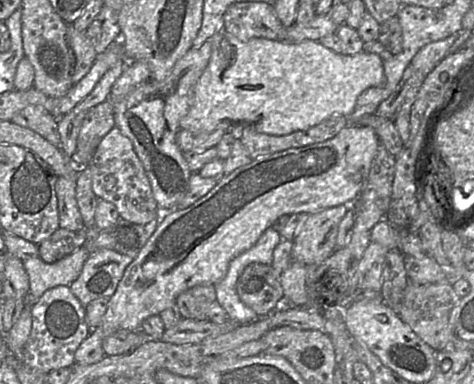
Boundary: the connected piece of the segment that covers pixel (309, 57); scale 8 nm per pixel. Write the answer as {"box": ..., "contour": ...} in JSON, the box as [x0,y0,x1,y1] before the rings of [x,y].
{"box":[180,30,385,136],"contour":[[[224,30],[206,41],[211,44],[211,56],[194,87],[190,109],[180,121],[180,129],[193,133],[210,133],[223,128],[237,134],[237,129],[244,125],[273,136],[306,131],[333,115],[350,116],[363,91],[383,86],[385,82],[384,62],[377,54],[363,51],[352,56],[339,54],[312,40],[293,42],[252,38],[241,41]]]}

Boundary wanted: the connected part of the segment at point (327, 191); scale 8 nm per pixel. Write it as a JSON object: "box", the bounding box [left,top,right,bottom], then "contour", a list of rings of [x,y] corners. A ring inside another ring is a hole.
{"box":[75,124,379,365],"contour":[[[349,124],[335,137],[324,142],[260,156],[230,174],[221,176],[205,196],[190,206],[162,213],[155,231],[126,267],[115,293],[110,297],[101,323],[91,330],[77,348],[75,363],[91,365],[101,361],[105,356],[102,344],[107,336],[118,330],[141,329],[145,319],[159,315],[174,305],[177,297],[191,287],[216,285],[226,275],[231,260],[250,249],[280,216],[312,214],[355,202],[366,184],[379,144],[379,137],[372,127]]]}

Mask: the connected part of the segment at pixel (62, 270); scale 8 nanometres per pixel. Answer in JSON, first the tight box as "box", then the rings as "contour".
{"box":[23,247,90,307],"contour":[[[86,247],[76,248],[64,258],[46,263],[39,256],[23,261],[29,278],[29,293],[25,297],[25,307],[38,300],[45,291],[59,285],[69,286],[81,273],[90,252]]]}

